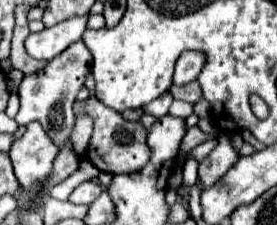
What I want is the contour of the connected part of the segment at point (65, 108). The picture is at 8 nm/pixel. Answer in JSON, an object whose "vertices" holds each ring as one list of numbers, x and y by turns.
{"vertices":[[76,41,70,45,70,49,62,51,54,61,50,61,44,69,24,75,18,95,20,95,20,111,16,113,16,123,18,125,28,125,30,121,40,121,46,133,52,137,52,141,62,147,70,139,70,131,74,127,74,111,72,105,76,101,78,91,84,87,84,81,90,73,92,65,92,55,86,49,84,41]]}

